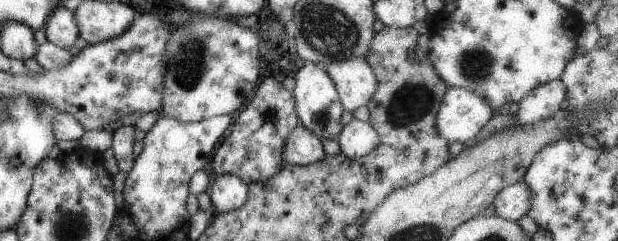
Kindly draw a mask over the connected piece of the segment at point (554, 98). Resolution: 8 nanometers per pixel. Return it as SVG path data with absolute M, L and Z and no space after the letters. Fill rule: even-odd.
M559 79L535 86L518 103L518 111L512 115L514 116L512 123L504 126L496 133L502 133L504 129L516 129L516 127L534 125L534 123L538 123L542 119L552 117L560 109L560 104L565 98L566 87Z

